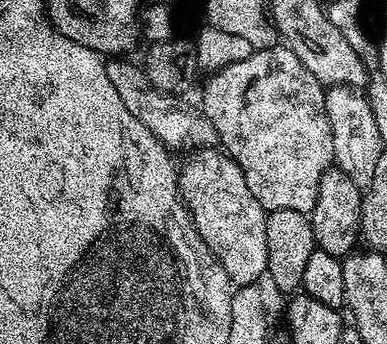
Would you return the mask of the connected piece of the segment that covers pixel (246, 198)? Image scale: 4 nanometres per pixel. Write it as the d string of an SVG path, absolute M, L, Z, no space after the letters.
M202 148L193 151L192 155L178 170L180 198L187 205L199 230L199 236L206 242L207 248L216 256L216 260L226 270L228 280L235 287L248 286L259 283L261 276L267 273L267 244L266 244L266 218L267 211L261 206L250 186L246 183L245 175L231 156L214 148Z

